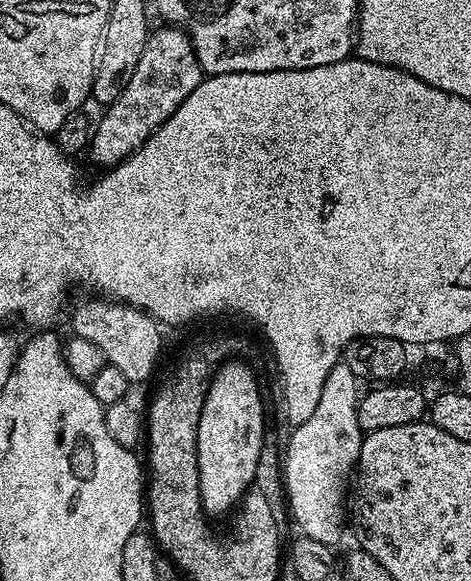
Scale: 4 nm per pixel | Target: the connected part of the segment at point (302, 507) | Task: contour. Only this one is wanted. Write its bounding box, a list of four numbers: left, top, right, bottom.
[285,361,364,546]

